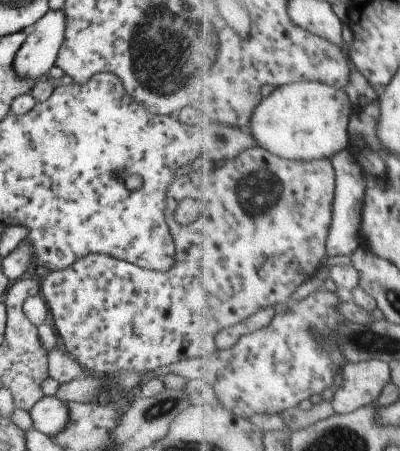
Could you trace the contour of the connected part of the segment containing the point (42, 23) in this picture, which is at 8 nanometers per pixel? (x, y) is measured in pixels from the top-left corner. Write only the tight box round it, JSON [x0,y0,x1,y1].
[14,10,66,81]

